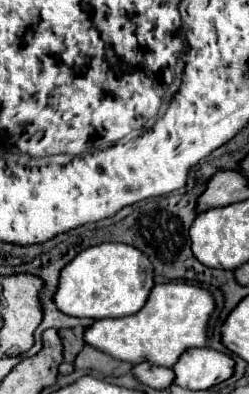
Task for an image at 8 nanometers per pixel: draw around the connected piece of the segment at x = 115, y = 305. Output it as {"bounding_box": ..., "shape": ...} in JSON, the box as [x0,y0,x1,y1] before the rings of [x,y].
{"bounding_box":[53,243,153,317],"shape":[[[101,243],[87,247],[61,269],[53,301],[59,311],[71,317],[127,317],[145,305],[153,285],[153,265],[147,255],[125,243]]]}

